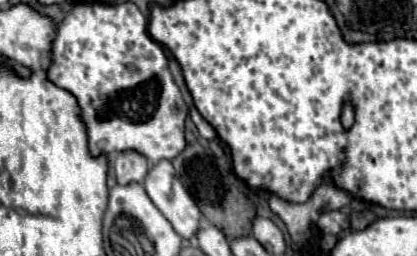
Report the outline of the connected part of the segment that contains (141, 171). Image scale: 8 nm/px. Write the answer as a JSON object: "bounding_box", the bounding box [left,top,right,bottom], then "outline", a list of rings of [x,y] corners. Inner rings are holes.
{"bounding_box":[114,152,148,184],"outline":[[[118,152],[114,160],[114,170],[118,184],[130,184],[130,182],[142,182],[148,174],[148,160],[140,156],[140,152]]]}

